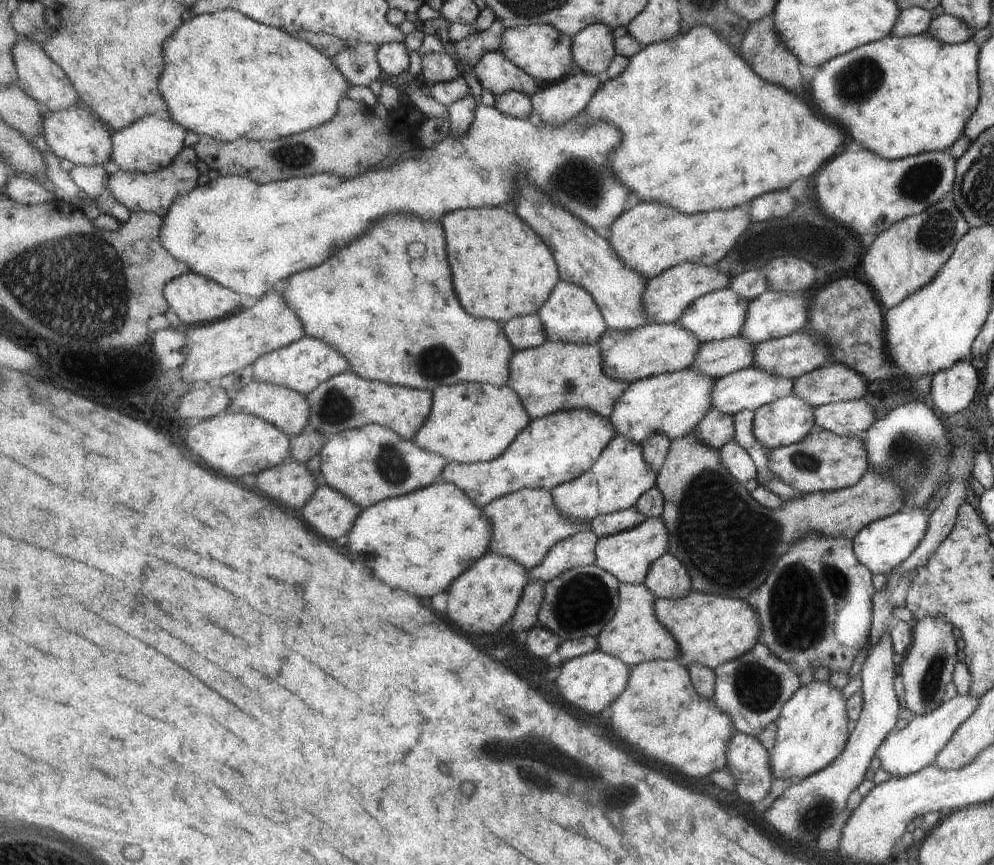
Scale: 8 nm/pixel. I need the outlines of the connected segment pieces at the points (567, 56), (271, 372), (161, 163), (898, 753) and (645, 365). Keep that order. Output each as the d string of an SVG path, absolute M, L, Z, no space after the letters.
M529 25L506 29L501 42L501 52L513 64L535 77L542 86L549 86L563 80L573 68L573 64L576 64L573 60L573 44L572 37L567 36L567 33L559 32L558 28L553 28L551 25Z
M304 336L289 346L261 356L259 360L255 360L251 368L253 381L276 384L295 390L299 394L309 395L330 378L351 371L351 364L342 352L335 350L330 344L325 344L323 340L317 338Z
M151 115L138 120L130 127L113 135L114 151L111 152L113 167L129 172L150 173L167 168L174 163L180 152L185 148L187 128L177 124L171 115Z
M956 695L927 714L913 716L903 729L887 734L875 750L881 769L893 778L911 776L925 766L933 766L937 752L945 746L953 731L977 708L977 702L973 696Z
M651 324L635 328L635 330L619 331L608 328L606 335L599 340L602 348L603 368L615 380L624 380L633 384L638 380L653 378L667 373L691 369L694 364L701 342L693 332L687 332L681 324Z

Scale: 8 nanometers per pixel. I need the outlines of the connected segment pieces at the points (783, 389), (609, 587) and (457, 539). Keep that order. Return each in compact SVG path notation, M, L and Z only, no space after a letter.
M747 367L715 379L711 396L711 411L717 410L727 416L733 416L745 410L754 411L771 401L789 395L791 395L791 379L771 376L759 369Z
M597 565L572 568L545 583L545 598L539 610L538 625L555 632L562 640L558 653L563 662L600 651L597 637L619 610L621 585L614 574Z
M437 482L419 491L366 508L349 531L349 548L367 560L367 566L391 588L419 598L445 592L454 580L490 552L494 528L483 507L462 488Z

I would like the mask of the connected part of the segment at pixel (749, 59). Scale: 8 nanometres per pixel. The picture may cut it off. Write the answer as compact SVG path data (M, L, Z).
M771 15L763 16L763 20L757 20L757 22L749 22L749 28L741 40L739 54L756 74L763 76L763 80L777 84L779 88L785 88L787 92L793 93L794 89L800 89L803 84L799 71L797 71L799 62L791 52L787 52L783 42L775 34Z

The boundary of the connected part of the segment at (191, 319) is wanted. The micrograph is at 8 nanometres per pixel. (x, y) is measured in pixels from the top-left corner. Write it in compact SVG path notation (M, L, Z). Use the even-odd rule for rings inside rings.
M195 271L174 278L166 286L166 299L172 310L183 324L205 324L219 318L233 315L241 308L241 294L210 277Z

